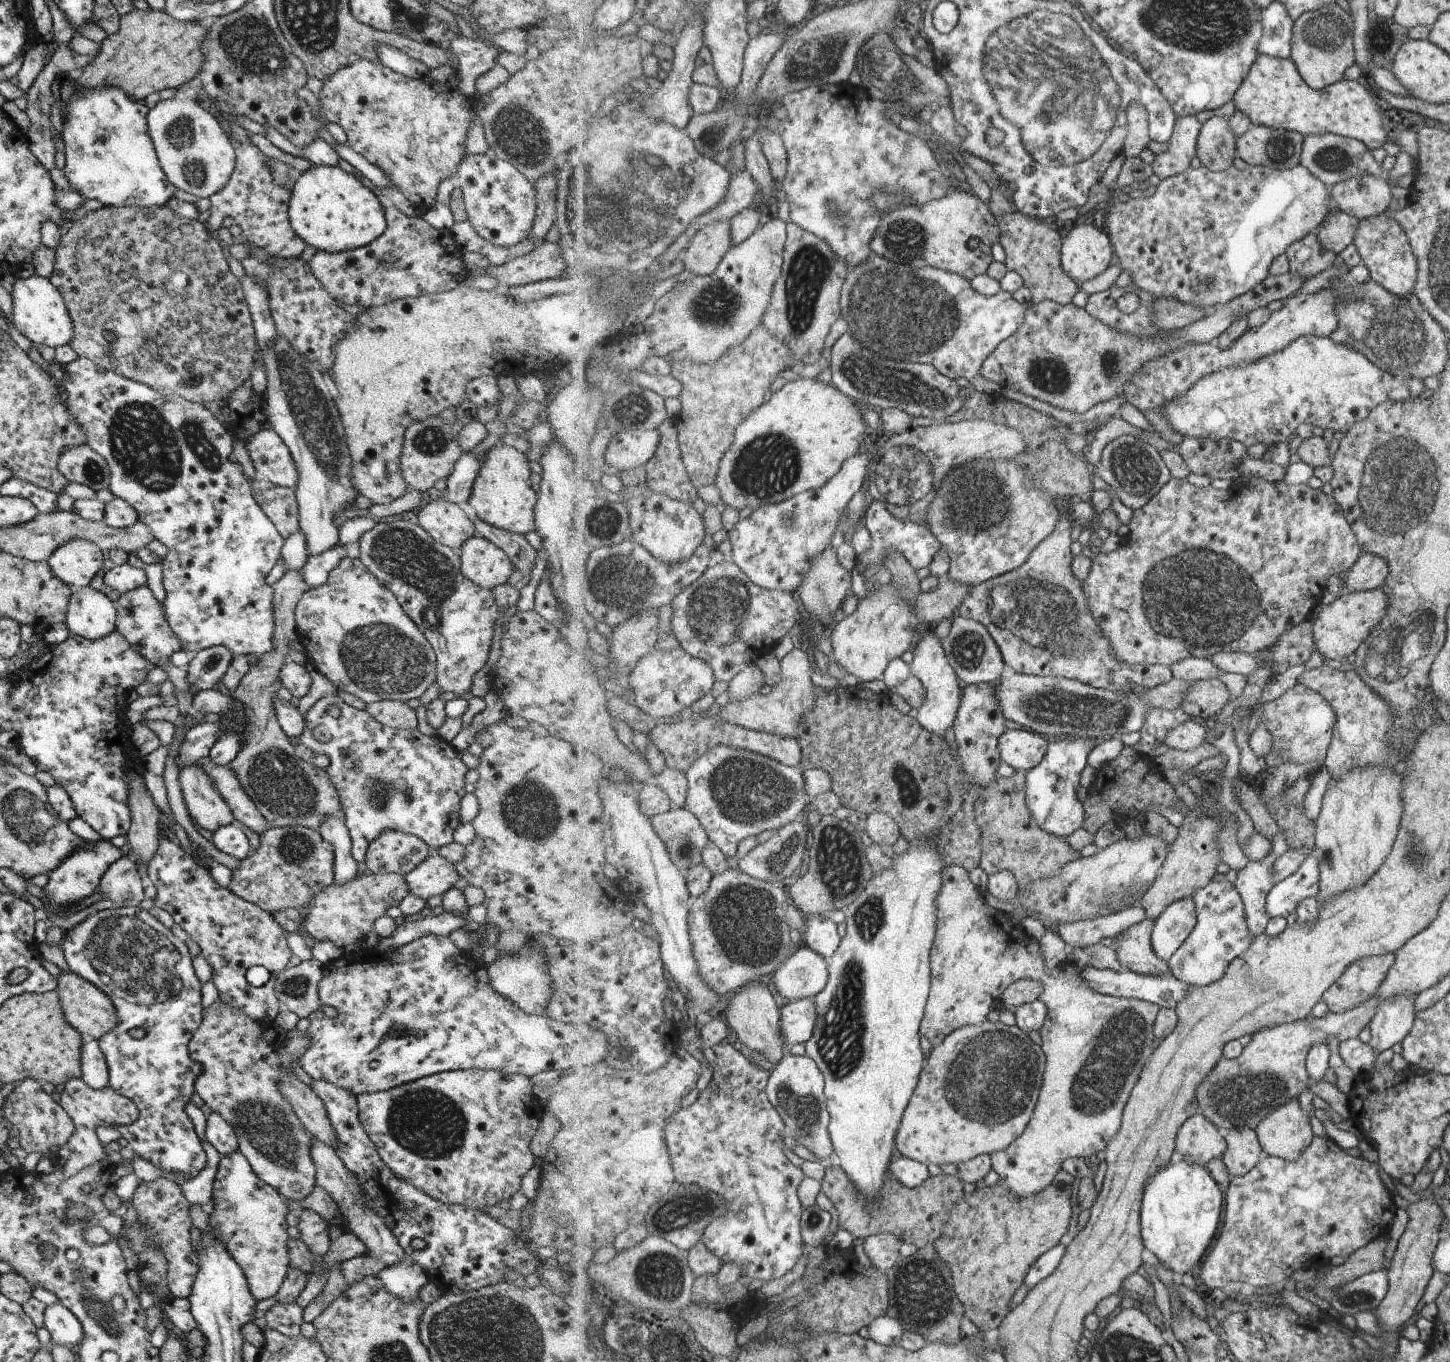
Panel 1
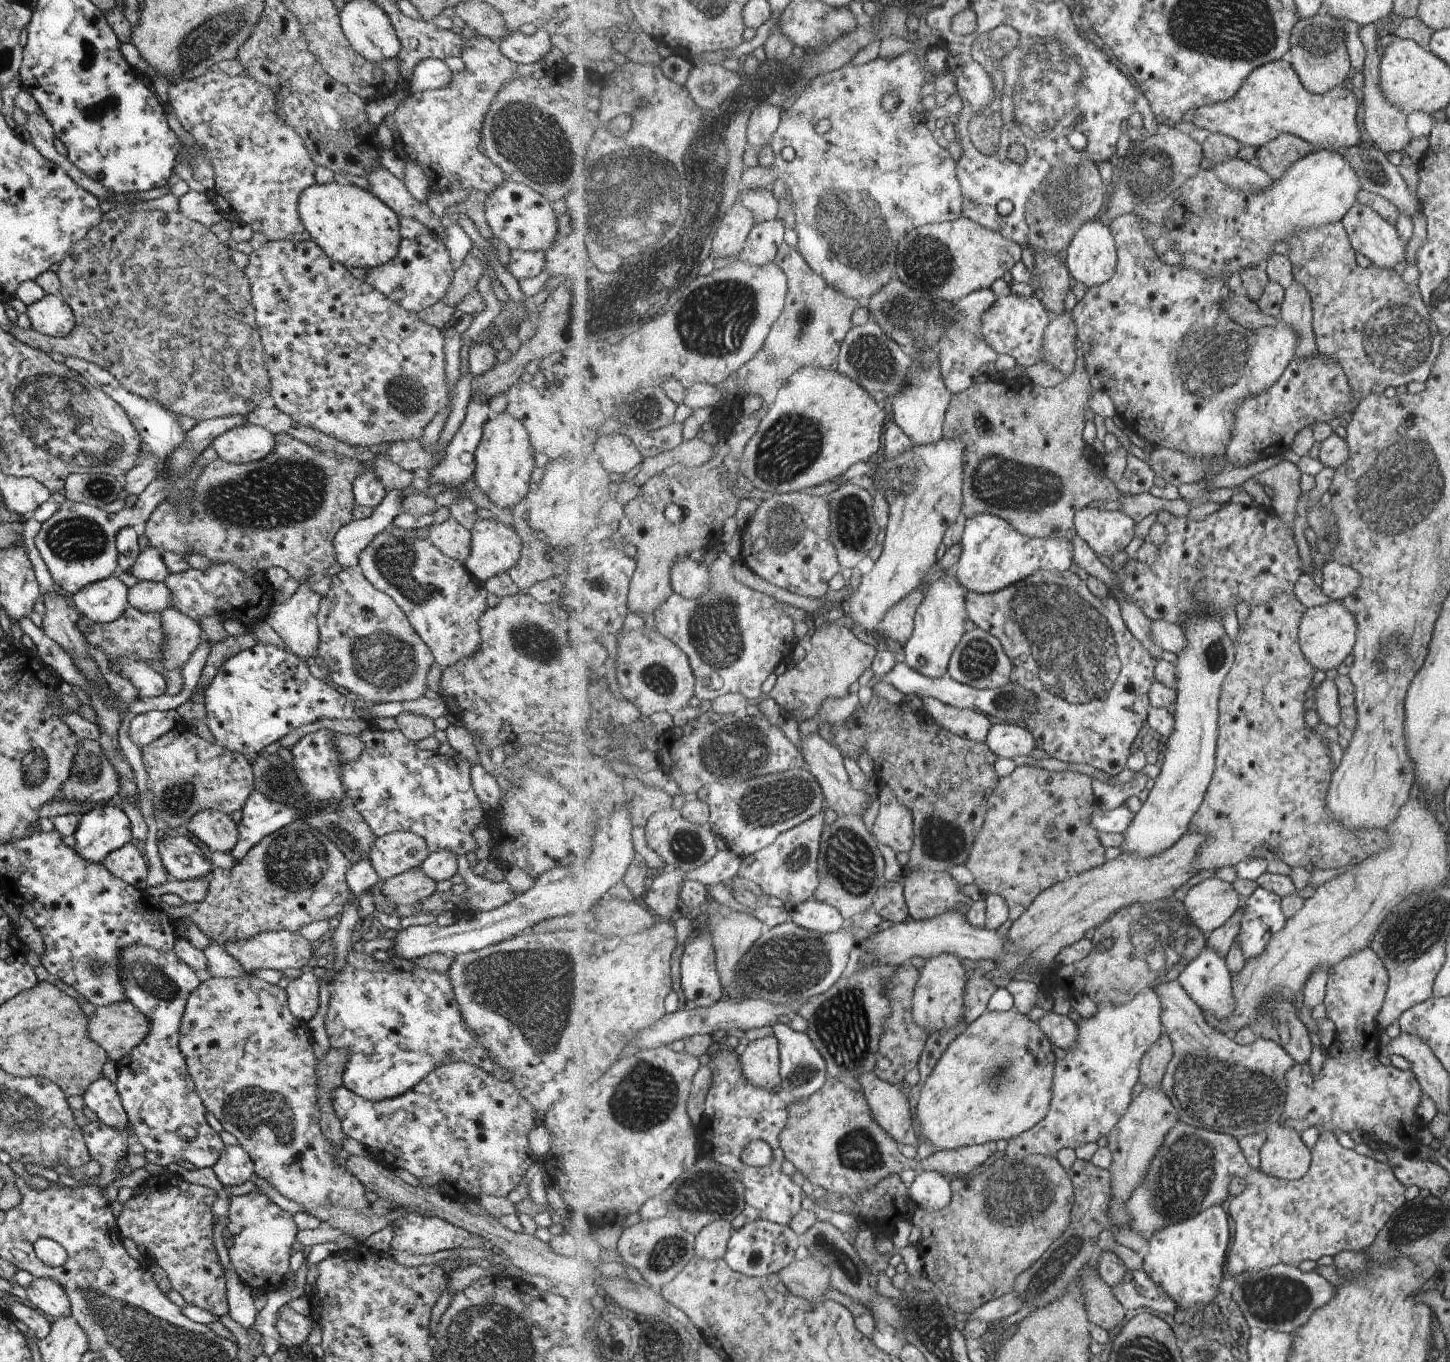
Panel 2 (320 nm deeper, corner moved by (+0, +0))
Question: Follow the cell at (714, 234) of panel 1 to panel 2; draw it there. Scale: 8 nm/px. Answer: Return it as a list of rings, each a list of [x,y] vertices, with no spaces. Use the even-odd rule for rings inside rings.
[[[737,201],[726,215],[715,234],[712,249],[718,260],[737,256],[747,244],[749,234],[754,230],[755,218],[741,201]]]

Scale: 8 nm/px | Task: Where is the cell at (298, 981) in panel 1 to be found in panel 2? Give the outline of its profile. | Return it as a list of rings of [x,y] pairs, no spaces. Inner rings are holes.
[[[319,971],[301,973],[298,978],[290,980],[285,988],[287,1008],[291,1012],[291,1016],[304,1024],[315,1016],[319,1006],[318,976]]]

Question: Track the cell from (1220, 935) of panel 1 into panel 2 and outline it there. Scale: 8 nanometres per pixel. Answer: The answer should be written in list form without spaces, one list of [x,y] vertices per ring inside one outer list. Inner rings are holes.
[[[1205,946],[1203,954],[1199,954],[1195,960],[1189,962],[1189,966],[1177,980],[1183,989],[1195,1000],[1195,1003],[1202,1008],[1203,1012],[1209,1012],[1219,1020],[1229,1020],[1235,1012],[1235,998],[1233,998],[1232,974],[1227,966],[1226,958],[1219,952],[1215,952],[1211,946]]]

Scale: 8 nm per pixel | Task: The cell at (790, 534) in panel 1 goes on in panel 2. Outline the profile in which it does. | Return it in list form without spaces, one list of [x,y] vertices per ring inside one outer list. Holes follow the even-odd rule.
[[[799,491],[776,494],[759,503],[752,522],[740,530],[740,559],[761,579],[776,587],[808,598],[826,596],[831,578],[841,570],[837,550],[831,542],[831,501],[825,495]]]

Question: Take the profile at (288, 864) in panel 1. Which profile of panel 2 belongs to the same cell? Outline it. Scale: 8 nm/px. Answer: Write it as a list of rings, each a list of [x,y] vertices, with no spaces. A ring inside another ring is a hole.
[[[296,820],[259,840],[232,868],[222,870],[213,867],[208,877],[207,893],[195,905],[182,903],[179,906],[169,906],[165,900],[159,899],[159,906],[173,923],[179,919],[191,918],[191,922],[203,935],[219,946],[227,940],[245,940],[269,930],[298,932],[305,924],[340,915],[345,902],[352,897],[345,883],[345,872],[349,866],[347,858],[319,830]]]

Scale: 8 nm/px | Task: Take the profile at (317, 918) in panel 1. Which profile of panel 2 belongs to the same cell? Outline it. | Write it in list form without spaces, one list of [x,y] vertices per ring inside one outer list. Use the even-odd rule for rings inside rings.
[[[417,867],[380,882],[377,891],[379,896],[387,898],[389,904],[396,907],[423,902],[434,894],[435,887],[436,882],[427,878]]]

